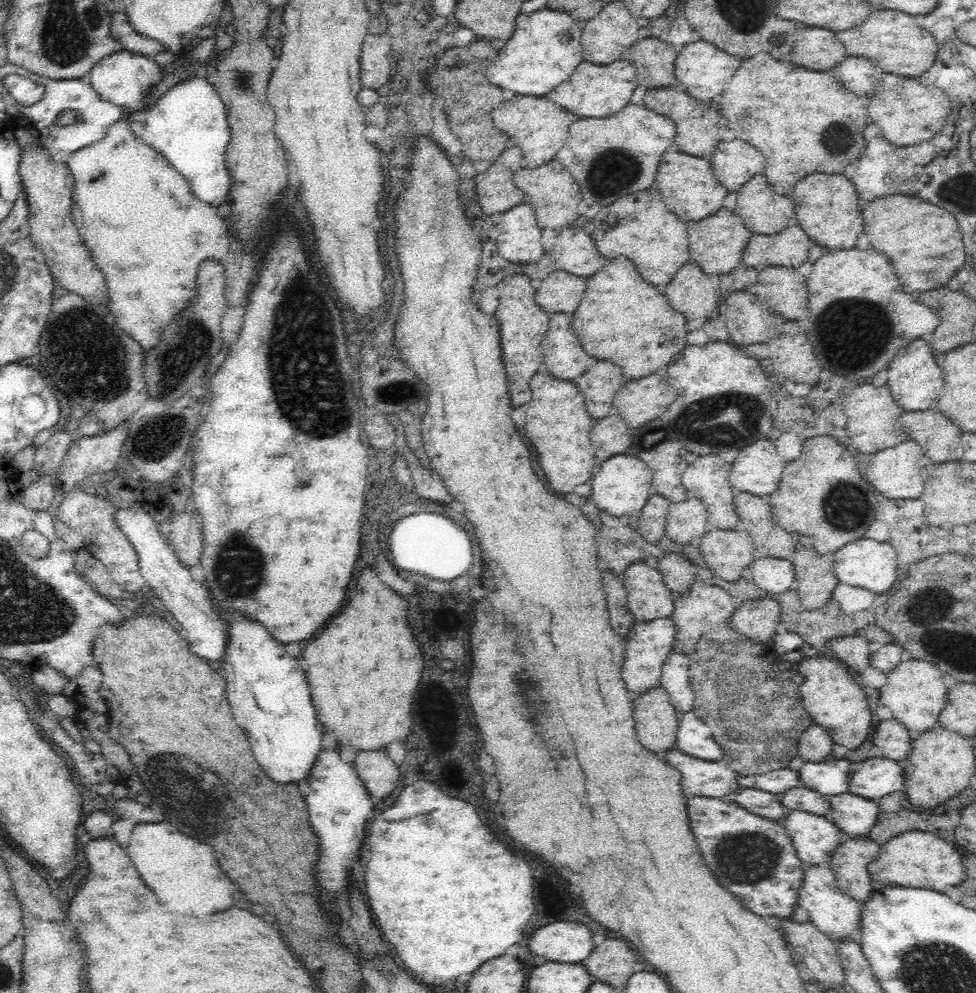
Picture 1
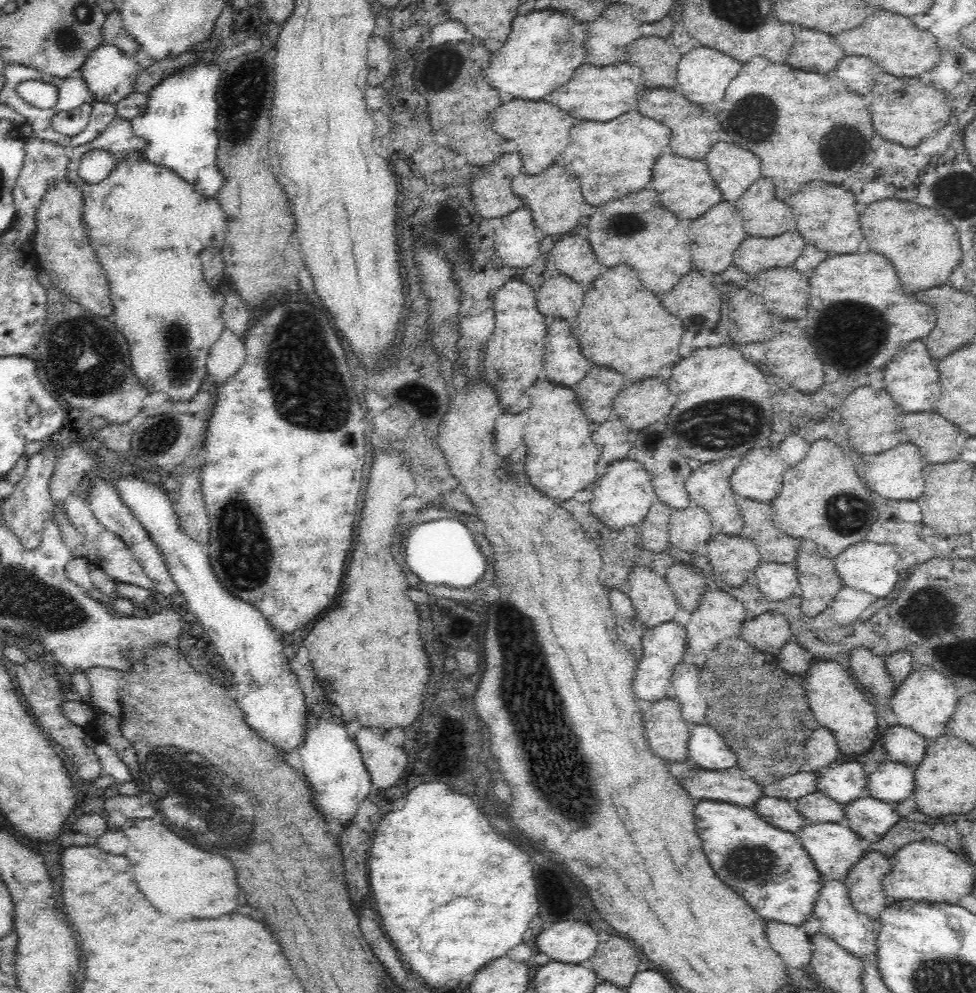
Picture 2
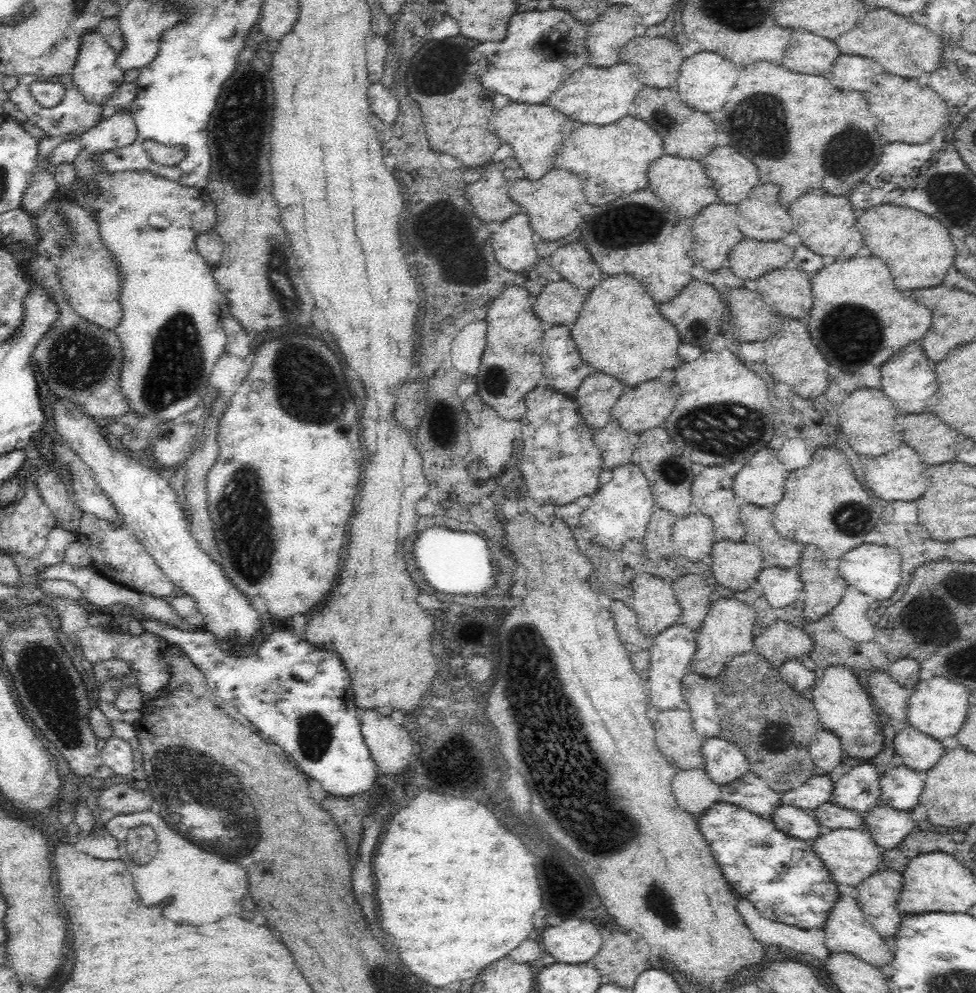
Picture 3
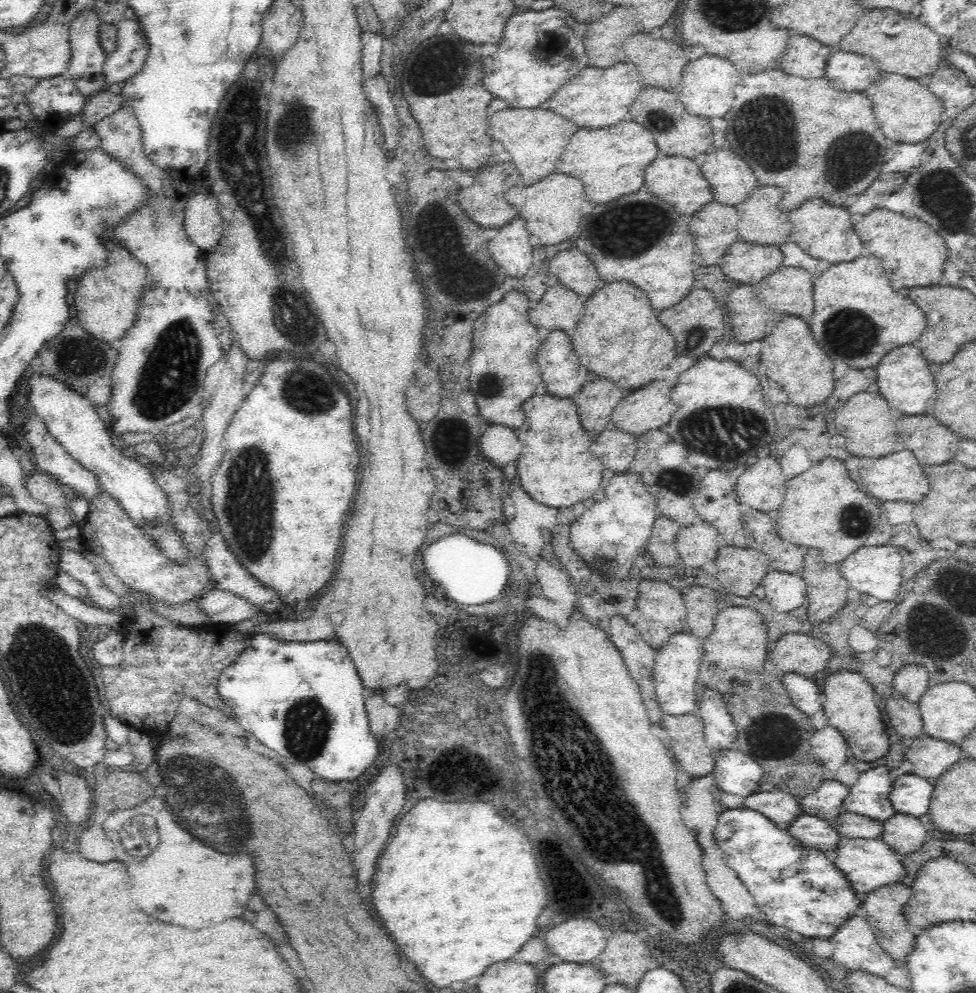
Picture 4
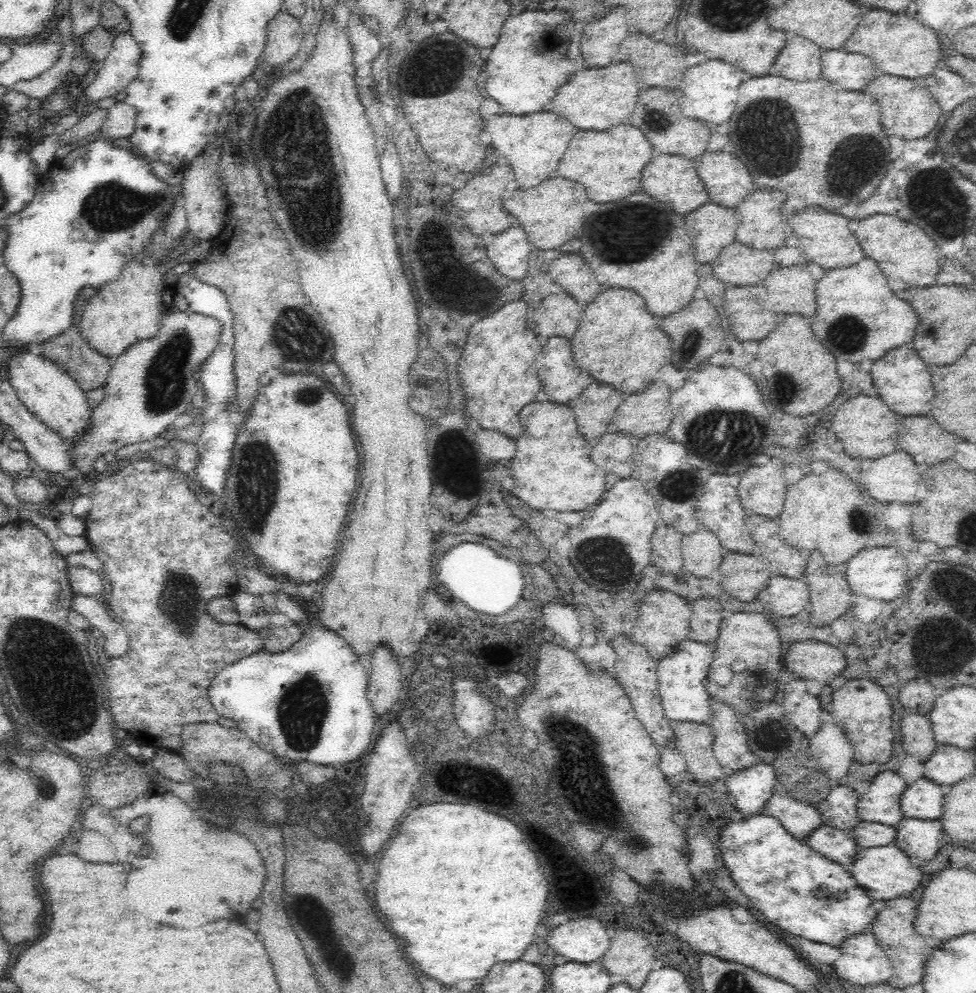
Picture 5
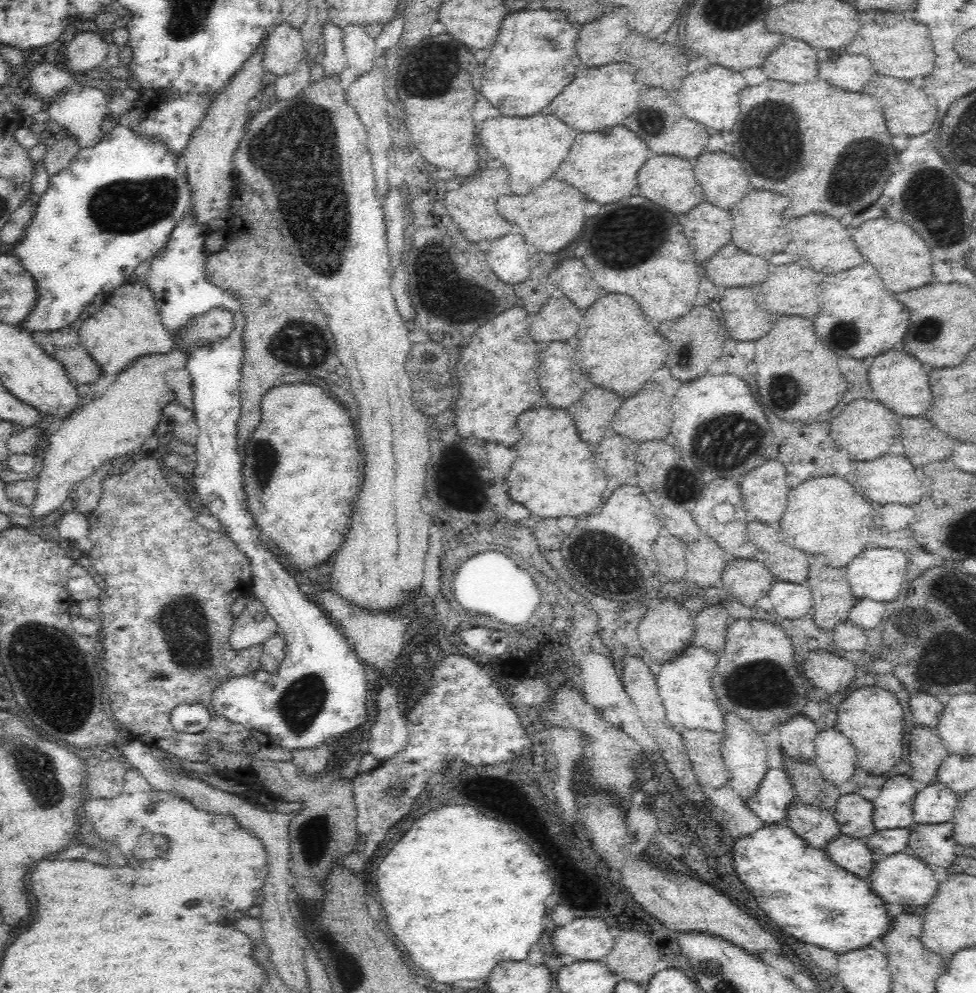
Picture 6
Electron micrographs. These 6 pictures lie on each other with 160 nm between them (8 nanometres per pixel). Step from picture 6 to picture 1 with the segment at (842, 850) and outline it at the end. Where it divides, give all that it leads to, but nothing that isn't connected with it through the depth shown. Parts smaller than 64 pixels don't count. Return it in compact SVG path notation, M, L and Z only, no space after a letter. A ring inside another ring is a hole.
M740 788L731 800L751 814L780 823L788 814L788 810L782 805L782 795L752 788Z

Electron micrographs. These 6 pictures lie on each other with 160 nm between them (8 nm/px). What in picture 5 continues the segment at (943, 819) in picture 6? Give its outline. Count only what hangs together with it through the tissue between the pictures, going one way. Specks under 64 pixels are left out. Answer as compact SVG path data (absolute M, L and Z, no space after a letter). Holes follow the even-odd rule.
M922 777L907 785L900 805L905 818L940 820L944 814L945 789L938 783Z

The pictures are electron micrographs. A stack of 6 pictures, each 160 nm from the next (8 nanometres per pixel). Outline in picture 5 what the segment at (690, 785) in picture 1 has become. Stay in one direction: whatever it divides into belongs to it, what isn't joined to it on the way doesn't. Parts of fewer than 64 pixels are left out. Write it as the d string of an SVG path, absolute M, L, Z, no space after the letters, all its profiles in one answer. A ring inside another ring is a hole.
M778 787L766 804L764 815L776 818L790 835L805 843L816 829L824 826L824 821L813 804L801 803L789 791Z

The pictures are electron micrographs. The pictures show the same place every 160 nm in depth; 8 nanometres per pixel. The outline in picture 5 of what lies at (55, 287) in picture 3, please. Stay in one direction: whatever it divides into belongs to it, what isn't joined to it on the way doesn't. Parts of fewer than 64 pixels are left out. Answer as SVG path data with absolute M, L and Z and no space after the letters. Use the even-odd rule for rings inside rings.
M86 290L79 296L78 301L74 305L74 316L71 326L59 336L54 336L42 344L43 349L41 350L41 356L44 357L44 359L49 359L51 362L58 364L58 366L77 382L79 388L84 392L98 389L105 384L109 372L111 371L113 361L101 356L94 348L90 347L88 342L79 334L79 325L84 305L90 298L92 292L93 290Z

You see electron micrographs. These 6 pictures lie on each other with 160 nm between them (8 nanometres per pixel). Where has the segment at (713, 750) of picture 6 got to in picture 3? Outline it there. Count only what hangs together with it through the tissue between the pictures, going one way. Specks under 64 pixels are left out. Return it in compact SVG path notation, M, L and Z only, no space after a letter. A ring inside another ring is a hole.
M687 707L660 711L653 727L658 748L664 756L670 759L670 762L674 764L674 766L680 768L682 771L690 769L702 770L705 768L705 760L703 759L701 751L703 739L695 731L691 712Z

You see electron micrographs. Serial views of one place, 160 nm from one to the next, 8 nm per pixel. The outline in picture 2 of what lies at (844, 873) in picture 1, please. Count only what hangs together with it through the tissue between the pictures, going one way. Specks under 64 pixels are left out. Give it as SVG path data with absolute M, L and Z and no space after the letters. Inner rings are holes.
M868 849L865 857L842 879L848 888L853 907L876 922L879 922L881 912L891 902L884 892L882 882L892 868L888 858L878 851Z

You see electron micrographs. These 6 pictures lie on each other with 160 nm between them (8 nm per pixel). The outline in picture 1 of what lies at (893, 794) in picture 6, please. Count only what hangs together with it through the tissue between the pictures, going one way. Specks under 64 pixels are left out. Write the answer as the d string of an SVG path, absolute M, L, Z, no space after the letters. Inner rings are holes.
M833 758L819 763L803 762L797 766L803 786L828 798L849 792L854 768L854 761Z

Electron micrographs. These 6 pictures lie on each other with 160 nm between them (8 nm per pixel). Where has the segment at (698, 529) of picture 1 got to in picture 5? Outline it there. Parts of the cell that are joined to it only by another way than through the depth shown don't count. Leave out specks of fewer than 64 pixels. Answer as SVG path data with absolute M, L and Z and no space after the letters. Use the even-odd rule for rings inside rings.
M702 528L681 540L683 570L697 579L706 579L709 574L719 570L725 555L718 537Z

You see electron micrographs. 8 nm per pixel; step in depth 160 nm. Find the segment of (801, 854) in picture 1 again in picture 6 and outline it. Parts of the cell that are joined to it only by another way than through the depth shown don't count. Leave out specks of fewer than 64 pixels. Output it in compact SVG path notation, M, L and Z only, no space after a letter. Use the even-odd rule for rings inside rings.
M898 853L875 864L870 880L867 882L885 903L901 904L906 906L924 906L925 908L935 899L940 883L934 878L932 869L921 858L911 853Z

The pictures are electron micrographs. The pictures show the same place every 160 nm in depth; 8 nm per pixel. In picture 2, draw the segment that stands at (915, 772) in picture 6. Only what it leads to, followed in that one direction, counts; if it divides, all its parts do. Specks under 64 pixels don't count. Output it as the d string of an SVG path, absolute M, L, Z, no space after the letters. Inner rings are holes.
M858 647L852 650L850 662L852 672L868 690L868 695L873 698L884 695L888 702L891 700L899 685L890 678L879 655L874 654L870 649Z

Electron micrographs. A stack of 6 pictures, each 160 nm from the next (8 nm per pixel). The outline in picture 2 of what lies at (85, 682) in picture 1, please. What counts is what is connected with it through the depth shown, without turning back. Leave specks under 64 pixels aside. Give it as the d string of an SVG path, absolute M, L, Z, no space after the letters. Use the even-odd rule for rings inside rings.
M94 666L85 671L91 686L91 702L89 704L98 712L120 717L122 710L119 695L120 672L112 668Z

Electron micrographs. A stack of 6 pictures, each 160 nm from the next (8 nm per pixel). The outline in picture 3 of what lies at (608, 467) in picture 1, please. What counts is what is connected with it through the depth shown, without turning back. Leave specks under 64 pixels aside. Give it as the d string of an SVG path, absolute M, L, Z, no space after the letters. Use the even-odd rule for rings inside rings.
M626 464L610 471L612 477L594 494L592 504L580 514L580 527L588 530L590 541L613 552L624 550L624 544L644 538L648 523L656 509L649 482L642 469Z

